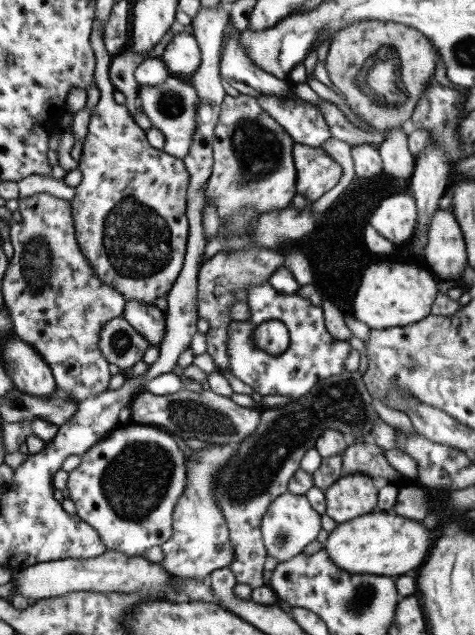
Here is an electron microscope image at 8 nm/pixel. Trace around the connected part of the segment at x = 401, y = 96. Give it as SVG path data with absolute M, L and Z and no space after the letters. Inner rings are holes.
M358 20L335 32L329 44L324 58L328 78L342 92L345 103L360 120L374 130L383 132L402 126L404 121L410 119L420 93L424 91L428 79L433 78L436 57L430 40L414 28L399 23Z

